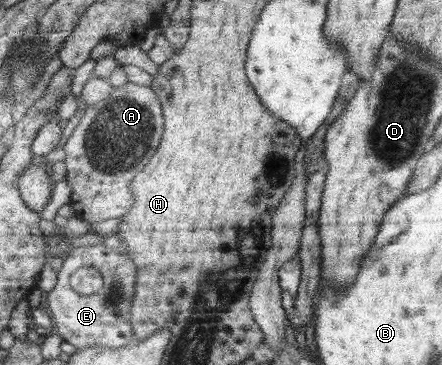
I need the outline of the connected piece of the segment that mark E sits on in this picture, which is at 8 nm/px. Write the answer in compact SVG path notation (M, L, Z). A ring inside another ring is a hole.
M104 246L75 247L64 260L64 266L58 273L58 283L49 292L49 309L56 321L54 332L79 348L103 345L110 349L121 349L135 341L134 313L131 311L137 293L137 265L129 257L121 255L119 248ZM83 267L97 268L104 275L104 288L91 295L79 293L72 284L72 275Z

